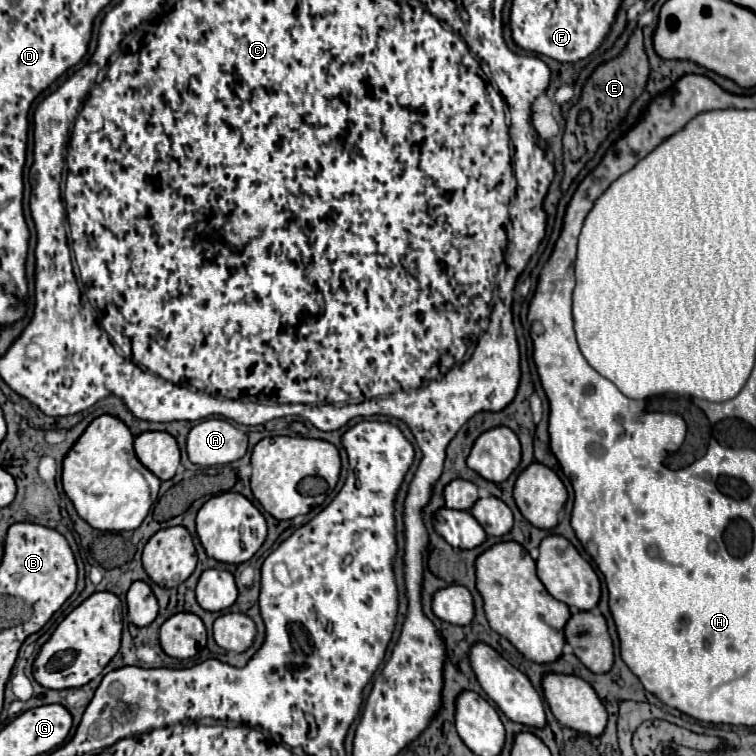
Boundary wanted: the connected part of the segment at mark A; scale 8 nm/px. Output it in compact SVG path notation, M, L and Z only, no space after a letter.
M209 418L191 428L187 438L189 460L197 466L231 464L245 456L249 438L221 418Z

